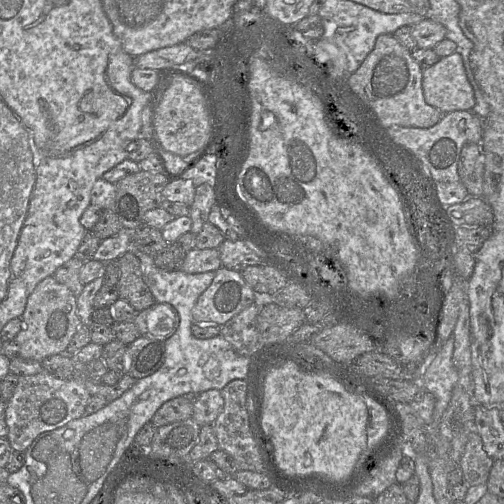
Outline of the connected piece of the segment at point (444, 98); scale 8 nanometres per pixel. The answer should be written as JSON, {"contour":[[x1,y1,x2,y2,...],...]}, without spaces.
{"contour":[[457,52,423,71,422,88,425,102,443,114,472,111,475,105,473,89]]}

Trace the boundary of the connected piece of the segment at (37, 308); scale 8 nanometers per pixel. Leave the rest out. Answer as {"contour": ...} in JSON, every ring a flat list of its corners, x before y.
{"contour":[[54,276,43,279,27,299,21,319,21,329,15,337,18,356,29,361,44,359,66,353,67,347,81,321,77,314,77,297]]}

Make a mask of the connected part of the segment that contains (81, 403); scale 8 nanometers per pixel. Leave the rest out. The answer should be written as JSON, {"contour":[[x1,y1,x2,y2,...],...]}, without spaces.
{"contour":[[47,371,20,375,14,392,6,403,5,421,8,426,6,438,14,451,25,452,40,434,83,417,90,398,90,393,77,377,66,380]]}

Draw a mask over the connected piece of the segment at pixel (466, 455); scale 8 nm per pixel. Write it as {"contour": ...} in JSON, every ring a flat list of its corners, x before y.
{"contour":[[471,432,460,459,460,467,469,485,487,483,493,462,483,448,482,438,478,432]]}

